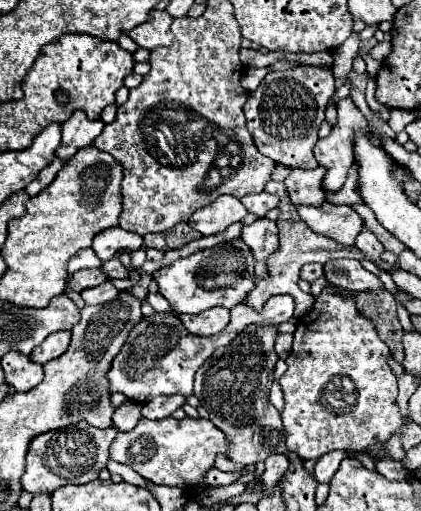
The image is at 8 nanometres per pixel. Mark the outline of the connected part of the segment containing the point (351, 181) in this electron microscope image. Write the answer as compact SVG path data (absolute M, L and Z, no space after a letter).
M356 165L350 169L344 187L338 193L330 193L330 197L328 197L330 203L336 203L336 205L352 205L352 203L360 203L362 201L360 195L358 195L358 191L356 191L356 187L358 187L358 173L356 173L356 169L358 169Z

